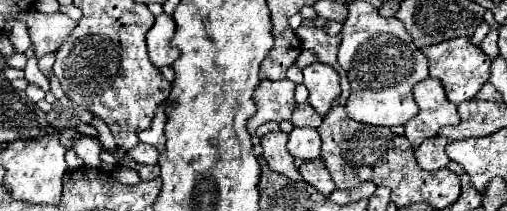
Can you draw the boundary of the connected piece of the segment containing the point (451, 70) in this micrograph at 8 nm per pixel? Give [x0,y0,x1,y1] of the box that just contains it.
[421,38,491,104]

